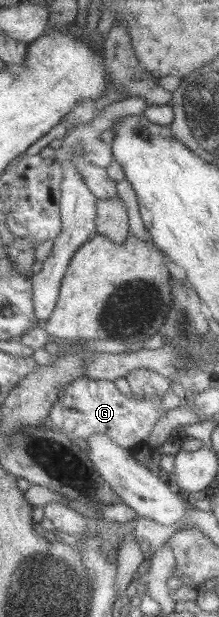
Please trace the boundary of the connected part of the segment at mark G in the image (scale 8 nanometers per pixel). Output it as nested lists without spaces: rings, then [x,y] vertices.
[[[86,376],[69,384],[62,397],[52,406],[51,429],[67,434],[72,440],[87,440],[95,434],[107,434],[117,445],[134,453],[147,445],[149,433],[166,411],[153,401],[136,396],[127,397],[114,381]]]

